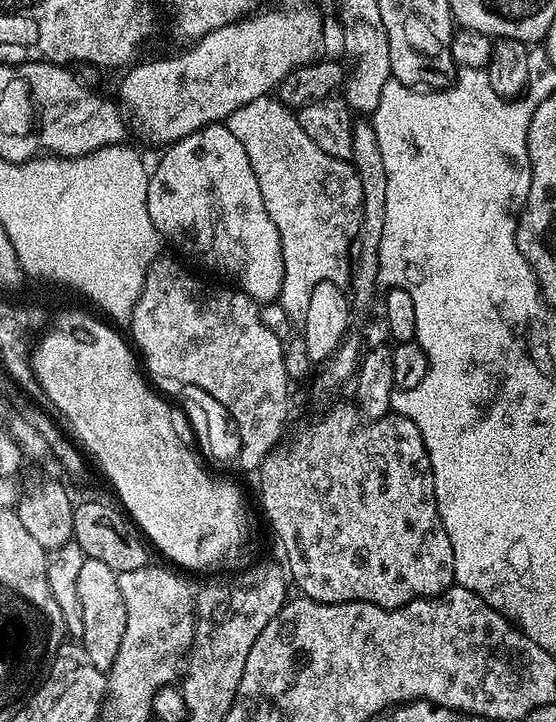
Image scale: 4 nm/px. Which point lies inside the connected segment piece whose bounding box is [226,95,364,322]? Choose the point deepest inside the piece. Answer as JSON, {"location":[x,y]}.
{"location":[316,251]}

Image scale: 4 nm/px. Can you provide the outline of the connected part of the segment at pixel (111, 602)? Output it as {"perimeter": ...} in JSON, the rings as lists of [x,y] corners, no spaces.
{"perimeter":[[[89,560],[82,562],[82,570],[78,573],[78,598],[82,601],[82,643],[87,663],[93,664],[99,672],[108,673],[114,666],[114,658],[118,658],[118,646],[122,646],[122,630],[126,630],[126,602],[122,602],[122,590],[118,590],[117,572],[106,562]]]}

